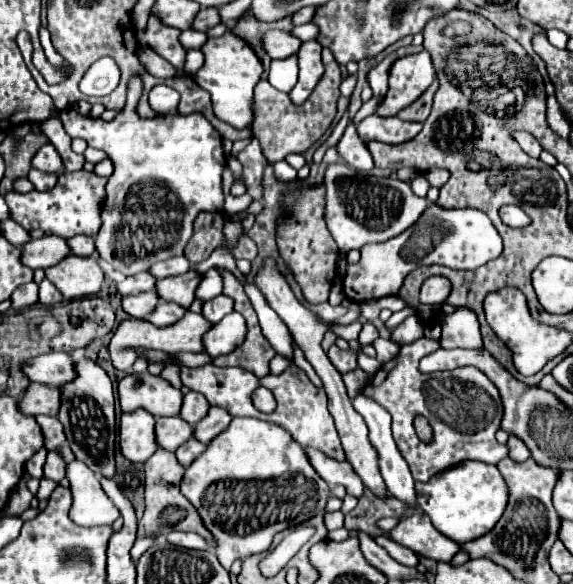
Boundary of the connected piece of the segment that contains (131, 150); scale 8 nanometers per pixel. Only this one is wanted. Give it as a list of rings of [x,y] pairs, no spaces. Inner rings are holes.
[[[156,85],[150,91],[150,107],[160,113],[156,119],[138,117],[132,103],[126,103],[126,107],[111,121],[82,117],[76,109],[64,109],[60,113],[64,129],[70,137],[84,139],[88,147],[104,151],[114,163],[114,173],[108,177],[106,183],[102,227],[96,233],[94,241],[100,259],[104,259],[124,275],[148,271],[156,261],[182,255],[188,239],[192,237],[192,223],[196,215],[200,211],[222,211],[224,205],[222,171],[226,167],[226,157],[222,149],[222,137],[202,113],[178,115],[176,105],[178,93],[168,85]]]

